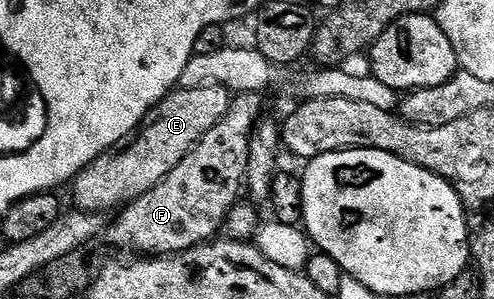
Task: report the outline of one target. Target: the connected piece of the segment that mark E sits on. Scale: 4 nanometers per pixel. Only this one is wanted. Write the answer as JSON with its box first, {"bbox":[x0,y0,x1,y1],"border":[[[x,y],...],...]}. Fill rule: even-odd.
{"bbox":[73,84,231,214],"border":[[[207,84],[198,89],[179,87],[165,96],[145,116],[129,143],[100,154],[74,177],[73,207],[79,212],[106,214],[109,208],[117,209],[148,194],[148,190],[166,180],[168,174],[172,174],[172,170],[176,170],[182,159],[198,145],[200,138],[204,138],[204,134],[208,134],[208,130],[212,130],[224,114],[228,114],[231,99],[231,91],[218,84]]]}

